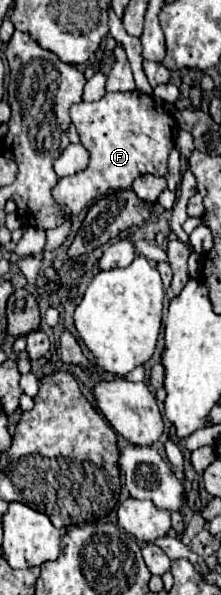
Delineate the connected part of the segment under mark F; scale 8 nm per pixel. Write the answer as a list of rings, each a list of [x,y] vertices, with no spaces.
[[[128,91],[128,93],[106,93],[100,101],[82,101],[70,107],[70,117],[74,127],[78,129],[80,143],[90,155],[88,167],[84,171],[78,171],[70,177],[60,177],[58,183],[52,189],[52,197],[58,201],[62,215],[66,221],[72,221],[78,217],[80,211],[88,209],[98,197],[110,193],[110,191],[122,191],[130,189],[134,179],[142,175],[156,175],[156,177],[168,177],[168,155],[174,149],[176,135],[178,135],[178,123],[170,109],[166,109],[162,103],[156,103],[152,95],[140,93],[140,91]]]

